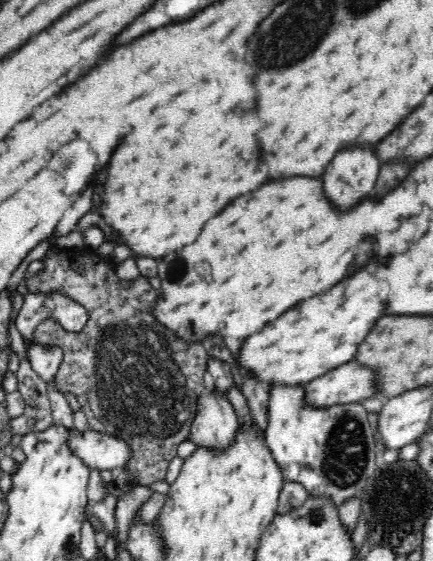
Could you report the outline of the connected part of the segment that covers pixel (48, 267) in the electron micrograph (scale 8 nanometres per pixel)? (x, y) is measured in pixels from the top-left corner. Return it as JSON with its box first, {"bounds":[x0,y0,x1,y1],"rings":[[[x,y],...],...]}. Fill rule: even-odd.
{"bounds":[22,246,212,486],"rings":[[[52,246],[48,249],[45,256],[41,258],[41,261],[44,262],[44,268],[38,271],[38,274],[34,274],[30,278],[24,280],[22,287],[24,291],[30,293],[60,293],[70,297],[86,309],[86,312],[88,313],[88,322],[86,322],[86,326],[84,326],[82,330],[78,330],[78,332],[68,332],[67,330],[64,330],[60,324],[57,324],[54,319],[43,320],[36,326],[35,331],[33,332],[33,338],[30,342],[31,344],[41,344],[42,346],[59,346],[63,350],[63,360],[54,381],[56,390],[60,391],[63,395],[66,393],[73,394],[76,399],[78,399],[82,412],[84,412],[88,418],[88,425],[91,431],[112,435],[112,437],[116,437],[118,440],[125,440],[125,442],[129,444],[130,460],[129,464],[124,465],[123,468],[129,470],[131,474],[133,474],[137,484],[148,486],[157,480],[164,480],[166,478],[166,470],[168,470],[170,460],[177,455],[176,450],[178,450],[178,445],[182,444],[184,440],[189,440],[189,437],[191,436],[191,425],[195,418],[195,412],[198,412],[197,400],[199,396],[208,395],[212,390],[211,386],[208,384],[207,376],[207,361],[210,357],[202,344],[197,344],[196,342],[196,344],[188,346],[188,344],[180,342],[178,337],[174,336],[170,330],[166,330],[166,336],[164,336],[164,332],[160,332],[160,322],[157,321],[157,318],[155,318],[152,313],[153,308],[156,307],[155,302],[157,301],[159,294],[152,285],[150,285],[147,277],[140,275],[134,280],[123,281],[115,273],[116,265],[113,264],[109,258],[96,263],[98,258],[97,251],[96,249],[91,250],[89,248],[87,249],[87,252],[88,254],[92,254],[92,258],[95,261],[95,275],[76,275],[78,264],[74,264],[74,260],[70,260],[70,258],[74,258],[74,254],[73,256],[68,256],[68,260],[66,260],[66,256],[62,254],[62,250],[60,249],[60,252],[58,252],[58,249],[57,246]]]}

